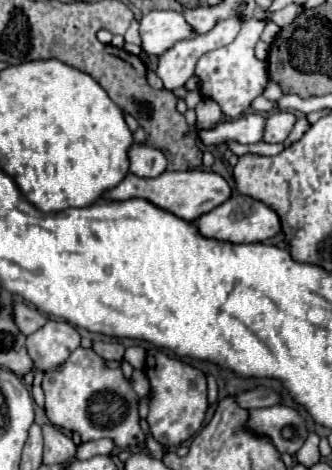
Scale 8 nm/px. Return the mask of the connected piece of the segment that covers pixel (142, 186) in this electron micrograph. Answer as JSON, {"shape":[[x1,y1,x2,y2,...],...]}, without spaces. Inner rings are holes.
{"shape":[[207,170,163,172,159,178,139,178,135,174,127,174,117,188,105,192,105,198,111,198,111,200,129,200,129,198,149,200,163,210,171,210,173,214,179,214,179,218,187,218,187,222,195,222,203,214,223,204,229,196,231,196,231,186,227,184,227,180]]}

